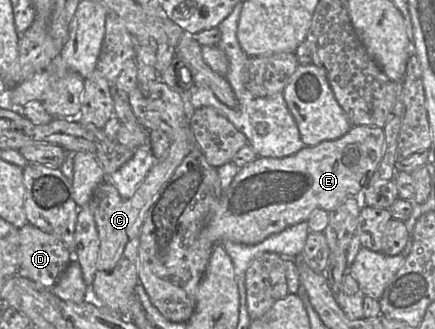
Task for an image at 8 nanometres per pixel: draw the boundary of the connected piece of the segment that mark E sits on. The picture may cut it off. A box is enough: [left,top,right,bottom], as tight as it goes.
[205,126,386,245]

